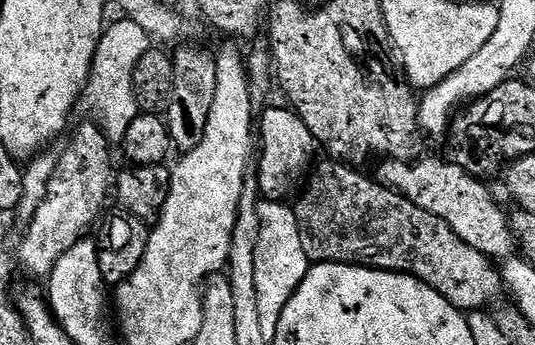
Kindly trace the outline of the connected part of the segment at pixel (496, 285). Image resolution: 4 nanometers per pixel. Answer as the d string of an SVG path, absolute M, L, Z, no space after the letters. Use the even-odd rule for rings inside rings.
M327 163L331 164L323 164L320 168L318 165L310 173L293 204L297 230L301 230L301 246L308 261L315 264L357 264L360 268L381 268L385 272L415 276L422 284L437 290L437 294L444 296L460 312L480 311L497 299L500 292L502 294L505 285L496 263L465 244L448 224L441 222L441 218L429 214L429 210L421 210L421 206L409 202L409 198L387 188L378 179L362 176L359 170L346 163Z

